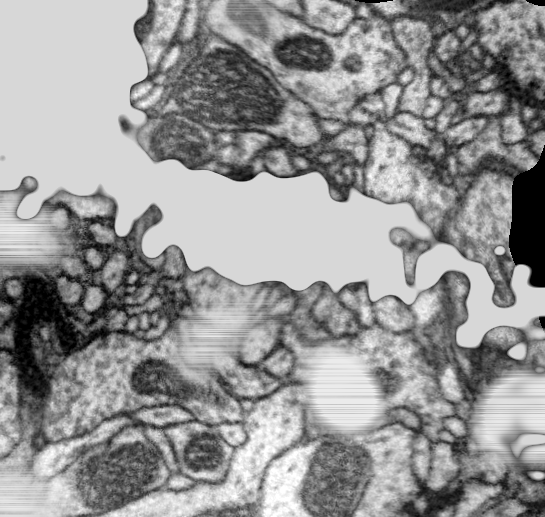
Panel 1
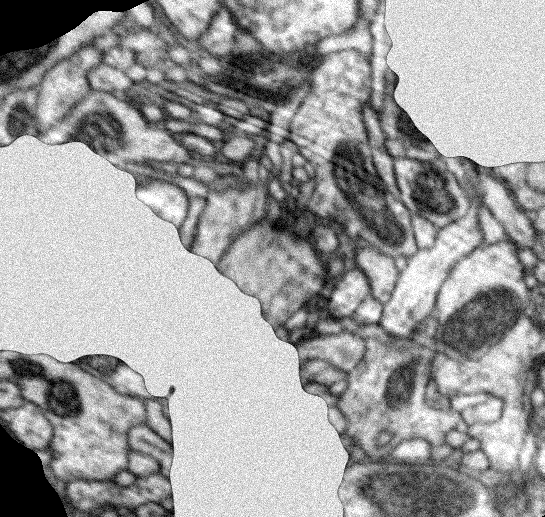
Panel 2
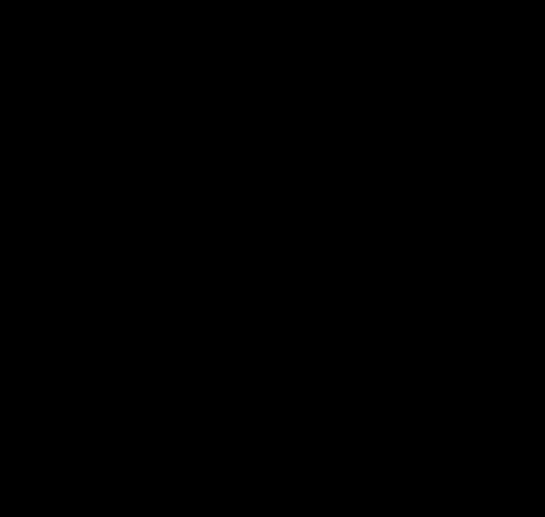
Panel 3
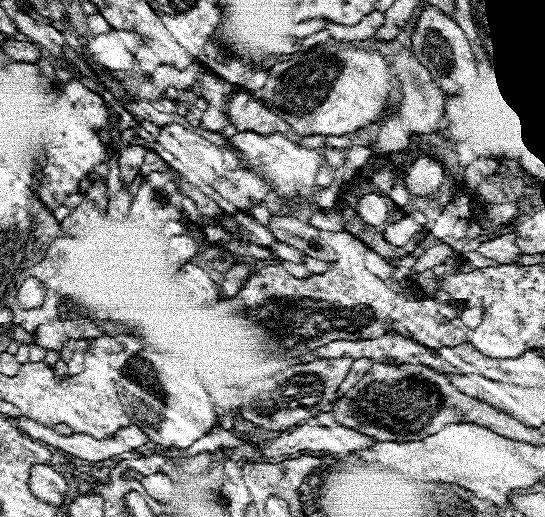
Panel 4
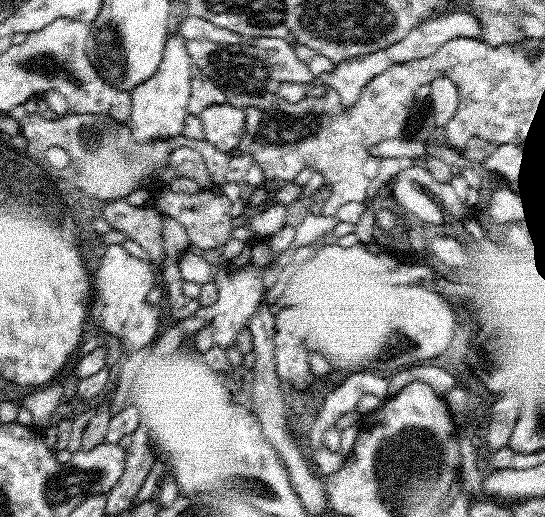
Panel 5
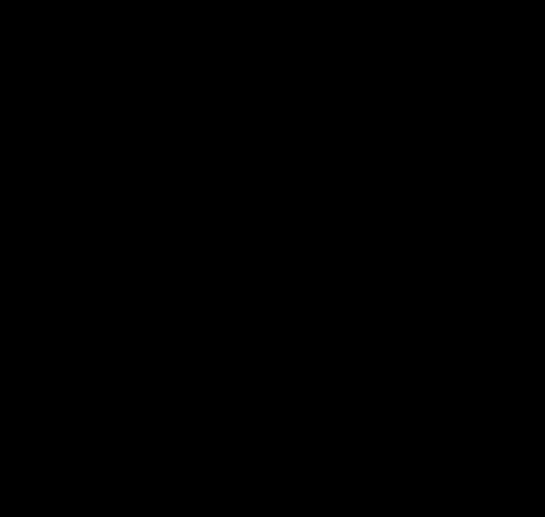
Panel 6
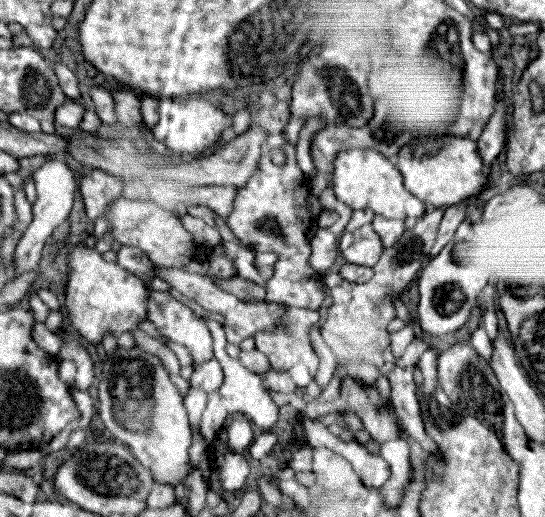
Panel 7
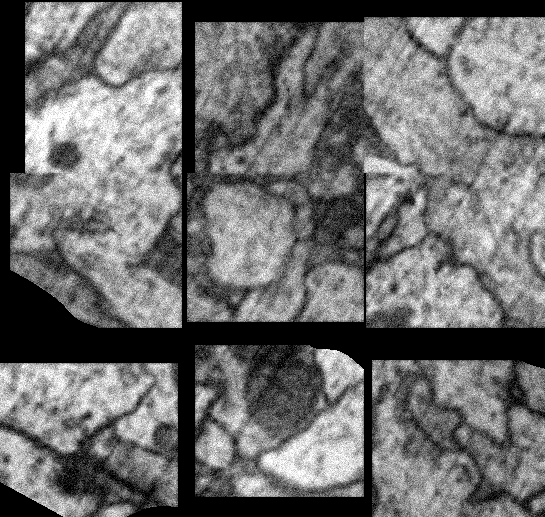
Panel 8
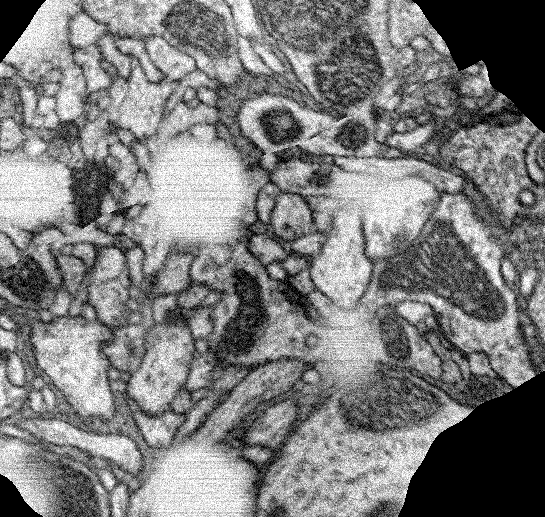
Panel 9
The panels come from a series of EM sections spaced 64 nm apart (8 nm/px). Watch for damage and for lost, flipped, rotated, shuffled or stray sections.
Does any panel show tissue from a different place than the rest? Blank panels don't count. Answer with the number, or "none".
8

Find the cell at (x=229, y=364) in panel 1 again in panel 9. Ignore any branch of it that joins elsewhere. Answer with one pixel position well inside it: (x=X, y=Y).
(x=324, y=208)

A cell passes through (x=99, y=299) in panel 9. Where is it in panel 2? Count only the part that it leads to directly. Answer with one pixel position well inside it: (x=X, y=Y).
(x=221, y=218)

